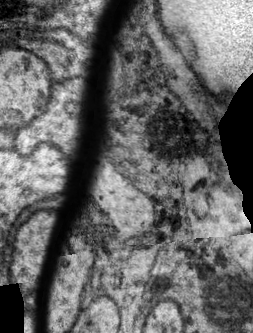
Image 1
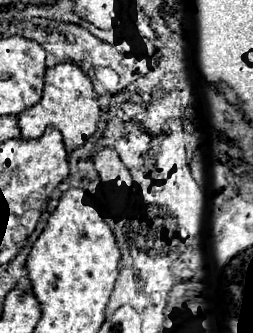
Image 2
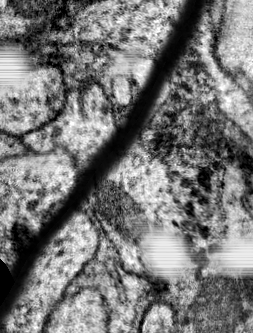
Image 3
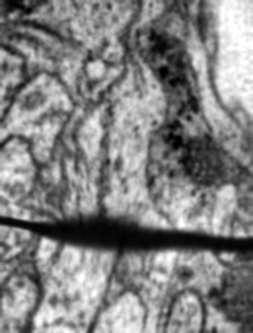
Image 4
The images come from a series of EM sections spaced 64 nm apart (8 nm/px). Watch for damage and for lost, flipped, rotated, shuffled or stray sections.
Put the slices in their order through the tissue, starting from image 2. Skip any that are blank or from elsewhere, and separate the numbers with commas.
2, 1, 4, 3

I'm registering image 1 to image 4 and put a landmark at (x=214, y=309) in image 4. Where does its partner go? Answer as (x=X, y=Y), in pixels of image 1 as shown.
(x=194, y=317)

